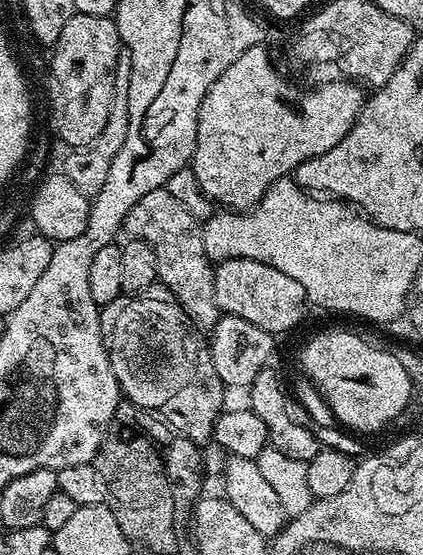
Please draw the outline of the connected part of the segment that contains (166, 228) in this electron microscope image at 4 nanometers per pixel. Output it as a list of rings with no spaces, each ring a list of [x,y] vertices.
[[[163,186],[146,193],[146,197],[142,197],[124,218],[123,230],[129,231],[127,234],[131,238],[146,241],[154,249],[159,282],[168,286],[167,294],[182,305],[192,324],[208,333],[222,314],[214,297],[214,263],[204,247],[204,233],[198,219],[196,223],[187,205],[168,190],[172,189]]]

